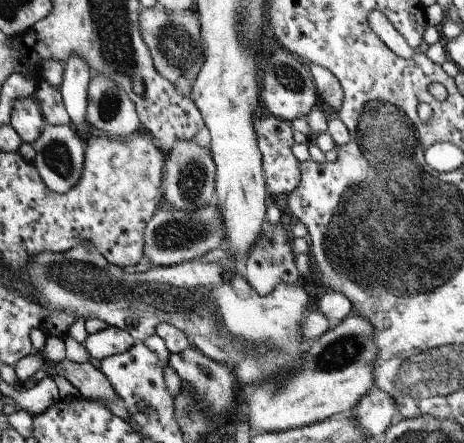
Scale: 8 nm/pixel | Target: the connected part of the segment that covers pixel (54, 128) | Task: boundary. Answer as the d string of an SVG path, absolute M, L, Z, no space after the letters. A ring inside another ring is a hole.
M44 123L39 136L30 144L35 151L32 163L39 173L39 178L49 190L65 194L78 181L83 162L82 141L80 141L74 129L71 125Z

